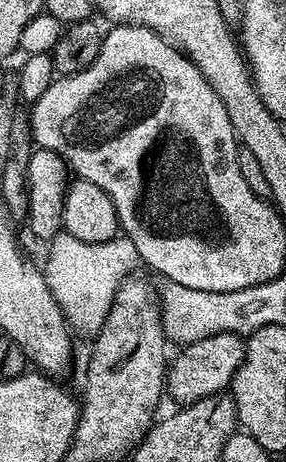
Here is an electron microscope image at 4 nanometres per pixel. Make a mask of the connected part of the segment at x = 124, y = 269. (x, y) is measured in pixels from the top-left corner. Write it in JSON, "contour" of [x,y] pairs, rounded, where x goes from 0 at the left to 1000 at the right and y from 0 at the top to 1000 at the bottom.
{"contour":[[[224,504],[199,511],[196,519],[168,528],[171,535],[171,587],[164,578],[164,602],[171,606],[171,623],[178,634],[192,643],[192,652],[213,662],[213,675],[227,680],[231,693],[245,706],[269,714],[269,708],[283,716],[315,716],[315,721],[336,721],[353,714],[353,706],[367,701],[367,688],[381,684],[381,671],[395,658],[395,645],[402,643],[409,628],[423,621],[423,610],[434,604],[448,604],[455,595],[469,593],[483,584],[483,556],[472,530],[444,513],[413,513],[374,522],[371,526],[322,526],[318,522],[276,522],[276,513],[248,513]]]}

